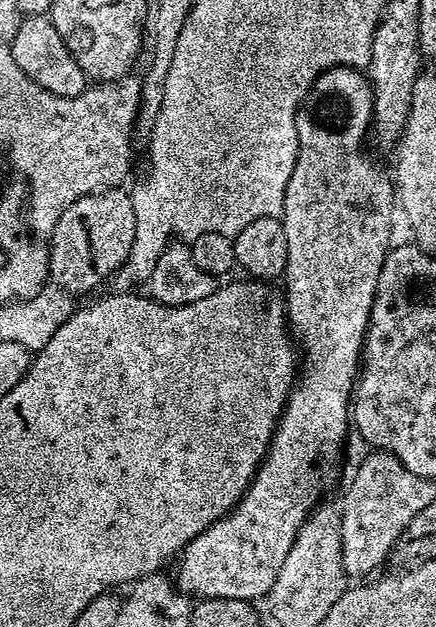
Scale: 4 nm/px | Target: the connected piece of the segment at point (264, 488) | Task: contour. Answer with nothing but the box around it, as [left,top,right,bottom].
[175,68,395,602]

